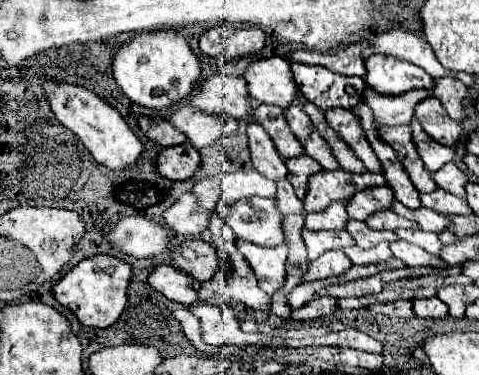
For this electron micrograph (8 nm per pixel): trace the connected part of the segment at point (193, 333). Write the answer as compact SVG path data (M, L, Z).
M176 309L174 317L180 321L184 335L190 339L190 343L200 349L204 355L210 355L212 351L220 351L220 347L210 347L206 343L202 343L202 329L198 327L198 319L194 319L194 315L190 315L188 309Z

